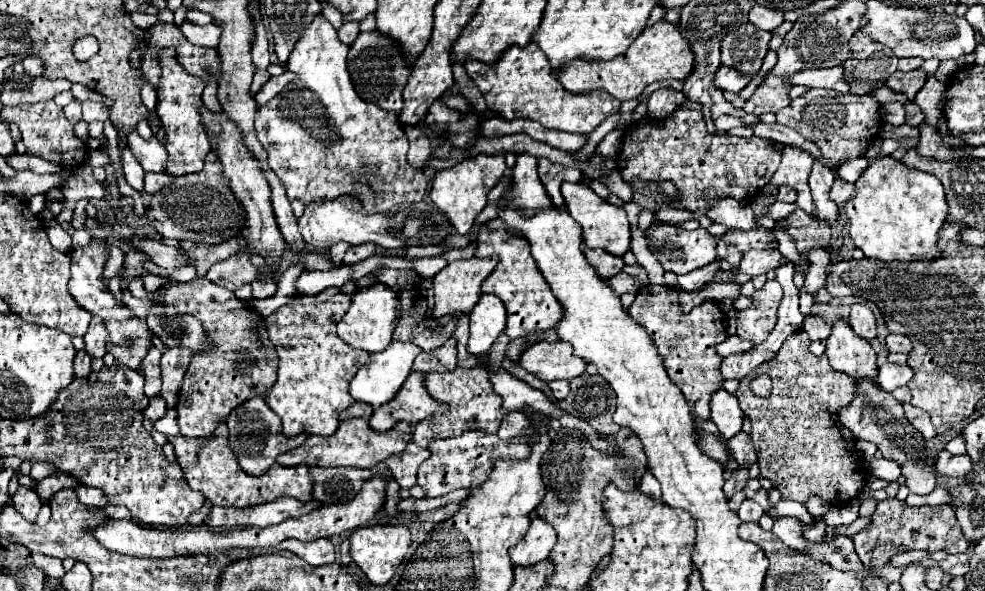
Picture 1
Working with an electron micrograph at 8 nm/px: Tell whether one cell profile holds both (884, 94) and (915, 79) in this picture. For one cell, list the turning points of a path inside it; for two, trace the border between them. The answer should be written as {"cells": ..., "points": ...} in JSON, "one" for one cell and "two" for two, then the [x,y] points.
{"cells":"two","points":[[886,85],[889,88],[891,88],[893,92],[898,92],[902,95],[905,95],[906,97],[909,97],[910,101]]}

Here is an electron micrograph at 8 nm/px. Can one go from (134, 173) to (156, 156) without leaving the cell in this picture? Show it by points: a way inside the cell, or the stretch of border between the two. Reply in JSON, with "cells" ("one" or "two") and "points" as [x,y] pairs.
{"cells":"two","points":[[126,145],[131,149],[131,152],[134,154],[134,157],[136,157],[137,162],[141,164],[143,170],[146,173]]}

